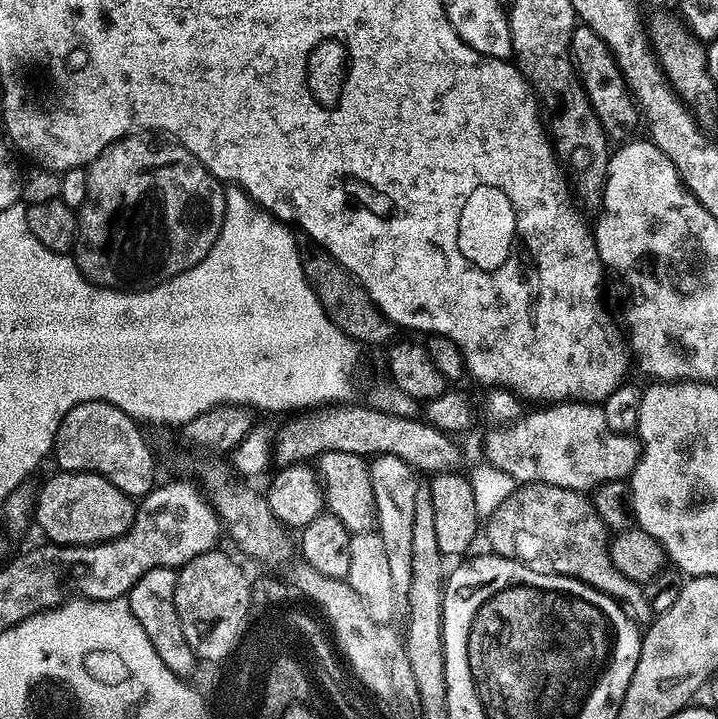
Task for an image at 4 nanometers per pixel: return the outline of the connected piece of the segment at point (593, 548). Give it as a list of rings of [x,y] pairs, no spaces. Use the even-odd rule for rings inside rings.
[[[525,484],[517,487],[516,493],[506,500],[498,510],[489,517],[486,524],[488,540],[492,543],[491,551],[497,556],[511,560],[521,560],[539,572],[553,572],[559,576],[569,576],[582,581],[586,586],[614,598],[620,603],[625,614],[637,625],[647,626],[654,619],[653,610],[648,602],[645,585],[636,584],[610,558],[610,530],[602,522],[598,510],[594,510],[591,499],[583,492],[575,492],[562,486],[549,484]]]

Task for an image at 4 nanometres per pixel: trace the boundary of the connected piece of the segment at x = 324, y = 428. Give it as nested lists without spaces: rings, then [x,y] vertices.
[[[348,402],[343,406],[338,406],[336,410],[324,410],[321,416],[316,416],[302,424],[296,424],[288,433],[285,434],[282,444],[278,446],[277,459],[281,465],[287,466],[297,462],[308,462],[313,458],[319,458],[323,452],[330,450],[346,450],[346,454],[358,454],[365,458],[375,458],[378,456],[397,456],[402,458],[411,468],[416,469],[417,473],[435,474],[438,472],[457,472],[461,471],[464,464],[464,452],[455,444],[453,437],[446,432],[440,432],[434,425],[425,423],[423,419],[411,420],[405,414],[394,412],[383,412],[377,408],[369,408],[363,403]]]

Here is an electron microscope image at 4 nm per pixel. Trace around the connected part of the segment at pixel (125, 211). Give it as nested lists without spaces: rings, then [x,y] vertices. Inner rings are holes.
[[[140,134],[124,136],[120,140],[115,140],[109,148],[102,150],[102,154],[98,154],[98,158],[94,158],[92,163],[87,165],[88,169],[88,197],[86,202],[82,202],[82,206],[78,209],[78,219],[76,222],[76,243],[74,245],[74,259],[80,273],[87,280],[95,283],[97,280],[104,282],[104,288],[108,284],[132,284],[132,286],[144,286],[150,282],[156,282],[160,278],[166,278],[190,264],[194,264],[200,256],[206,258],[206,254],[210,254],[210,250],[214,246],[214,242],[218,238],[218,234],[222,230],[222,222],[224,221],[224,211],[226,210],[226,198],[224,197],[226,188],[217,176],[212,176],[210,170],[206,170],[206,166],[202,166],[202,162],[198,162],[198,158],[194,158],[194,154],[190,154],[184,148],[175,142],[164,142],[168,144],[147,144],[145,137]]]

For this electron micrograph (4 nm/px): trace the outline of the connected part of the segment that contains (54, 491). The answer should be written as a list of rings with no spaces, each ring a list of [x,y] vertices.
[[[57,471],[35,493],[34,524],[45,532],[47,539],[53,544],[100,544],[103,540],[113,540],[130,526],[136,517],[136,504],[133,497],[126,495],[114,482],[102,478],[93,472],[61,472]]]

